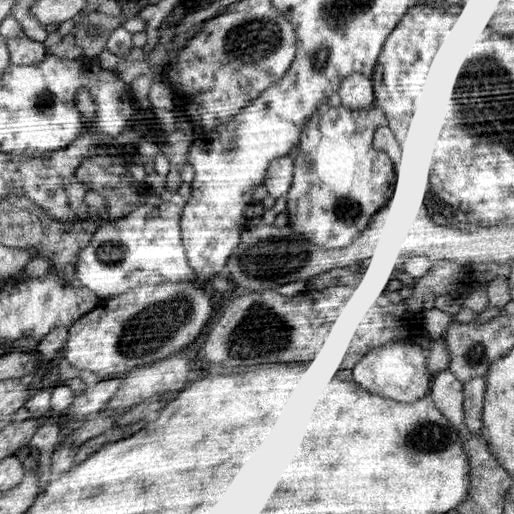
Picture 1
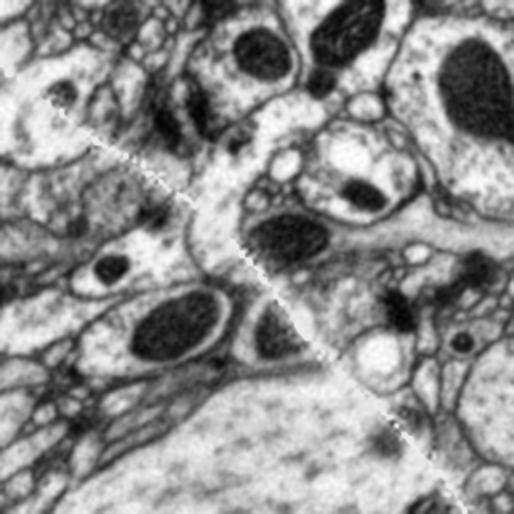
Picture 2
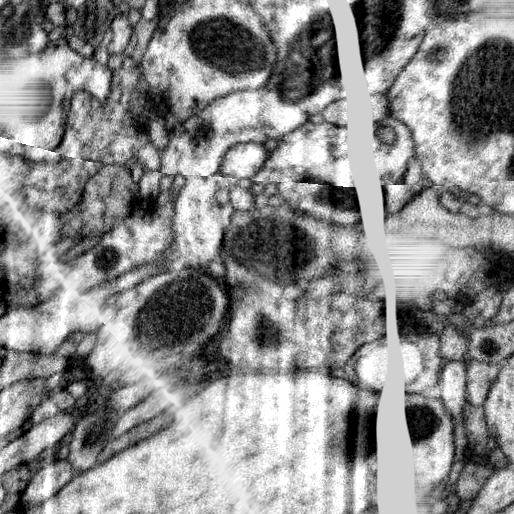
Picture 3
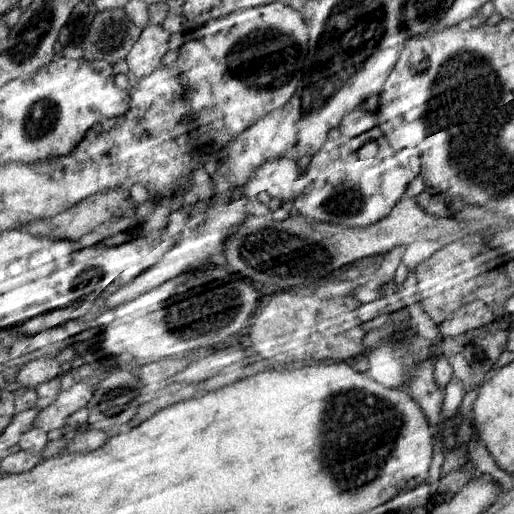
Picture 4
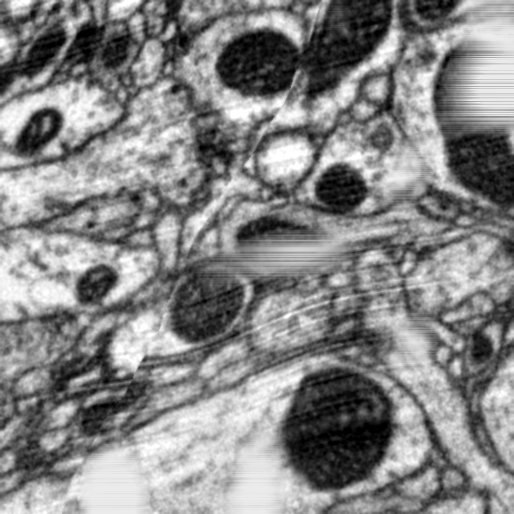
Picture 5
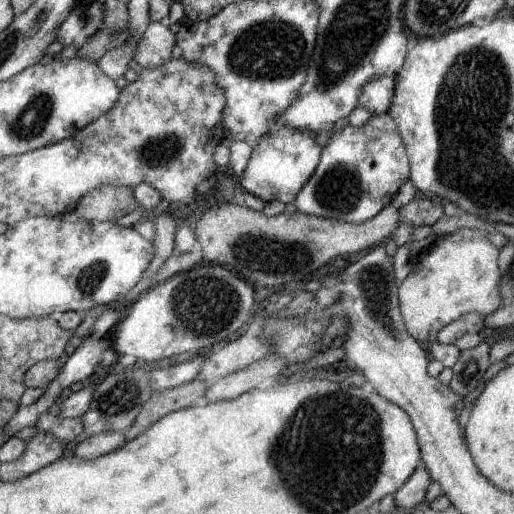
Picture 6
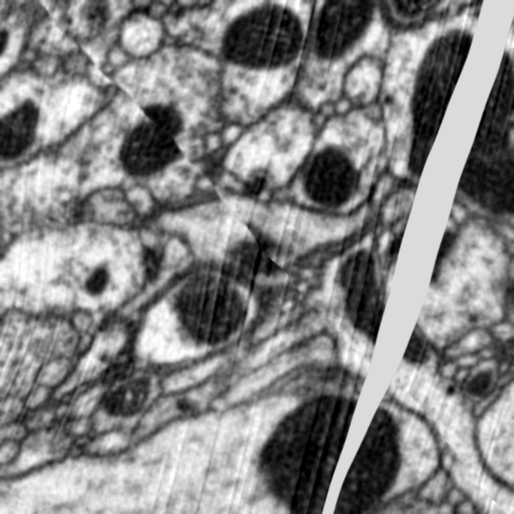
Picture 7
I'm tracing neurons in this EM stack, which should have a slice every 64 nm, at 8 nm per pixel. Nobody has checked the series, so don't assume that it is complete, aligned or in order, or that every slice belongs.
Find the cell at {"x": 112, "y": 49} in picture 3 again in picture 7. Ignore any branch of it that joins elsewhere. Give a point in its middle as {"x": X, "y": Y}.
{"x": 143, "y": 34}

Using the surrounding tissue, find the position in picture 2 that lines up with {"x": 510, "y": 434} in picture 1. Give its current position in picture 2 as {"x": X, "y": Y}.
{"x": 483, "y": 415}

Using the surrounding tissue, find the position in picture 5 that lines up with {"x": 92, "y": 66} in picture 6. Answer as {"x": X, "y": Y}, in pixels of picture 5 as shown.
{"x": 93, "y": 86}

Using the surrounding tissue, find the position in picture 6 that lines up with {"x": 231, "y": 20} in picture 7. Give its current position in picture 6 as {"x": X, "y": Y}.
{"x": 237, "y": 31}

